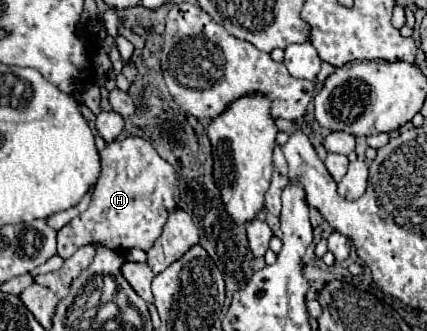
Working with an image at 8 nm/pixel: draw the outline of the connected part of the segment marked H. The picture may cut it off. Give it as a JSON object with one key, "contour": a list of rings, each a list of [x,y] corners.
{"contour":[[[128,136],[124,140],[114,140],[108,142],[104,150],[100,150],[100,162],[102,162],[102,174],[98,182],[94,184],[92,190],[92,200],[86,212],[80,216],[72,218],[62,230],[58,230],[58,256],[70,258],[80,246],[86,246],[90,242],[100,242],[102,246],[110,250],[130,250],[130,248],[140,248],[148,250],[152,242],[160,236],[160,230],[164,226],[164,218],[168,212],[168,206],[176,206],[180,200],[180,190],[178,190],[178,174],[176,170],[158,156],[150,140],[138,138],[138,136]]]}

